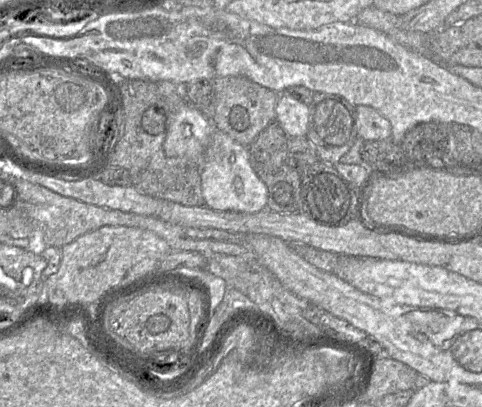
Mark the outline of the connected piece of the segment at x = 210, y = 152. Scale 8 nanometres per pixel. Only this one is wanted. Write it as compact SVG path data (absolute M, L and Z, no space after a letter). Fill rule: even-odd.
M220 130L214 131L204 154L201 190L205 206L217 211L257 213L267 206L268 189L251 165L249 147Z

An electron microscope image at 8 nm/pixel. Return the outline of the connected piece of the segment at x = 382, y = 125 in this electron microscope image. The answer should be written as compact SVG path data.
M370 106L355 107L355 120L358 137L365 141L391 139L390 121Z

